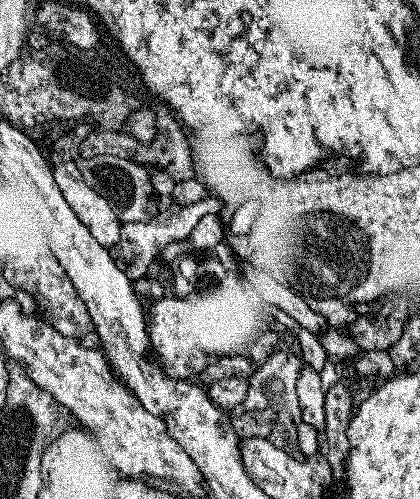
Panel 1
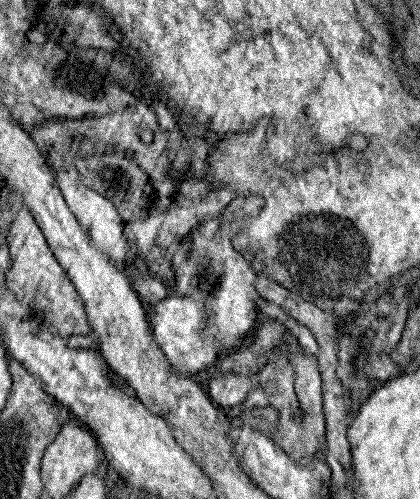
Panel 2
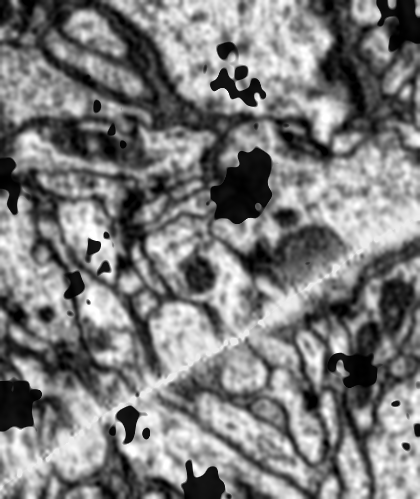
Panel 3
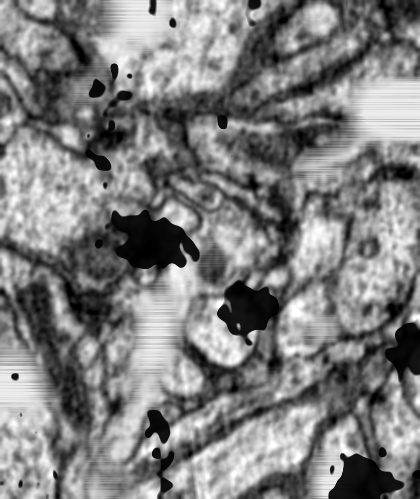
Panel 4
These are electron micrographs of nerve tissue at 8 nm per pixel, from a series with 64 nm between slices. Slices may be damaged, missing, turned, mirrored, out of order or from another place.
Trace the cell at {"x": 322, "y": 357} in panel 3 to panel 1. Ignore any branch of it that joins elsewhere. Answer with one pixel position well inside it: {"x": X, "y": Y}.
{"x": 312, "y": 399}

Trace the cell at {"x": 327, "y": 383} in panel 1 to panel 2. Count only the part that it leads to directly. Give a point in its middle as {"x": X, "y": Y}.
{"x": 323, "y": 324}

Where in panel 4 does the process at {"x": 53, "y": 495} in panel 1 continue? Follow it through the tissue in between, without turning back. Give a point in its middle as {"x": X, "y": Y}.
{"x": 341, "y": 446}

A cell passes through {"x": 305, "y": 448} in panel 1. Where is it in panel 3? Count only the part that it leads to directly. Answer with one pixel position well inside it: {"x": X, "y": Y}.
{"x": 327, "y": 411}

